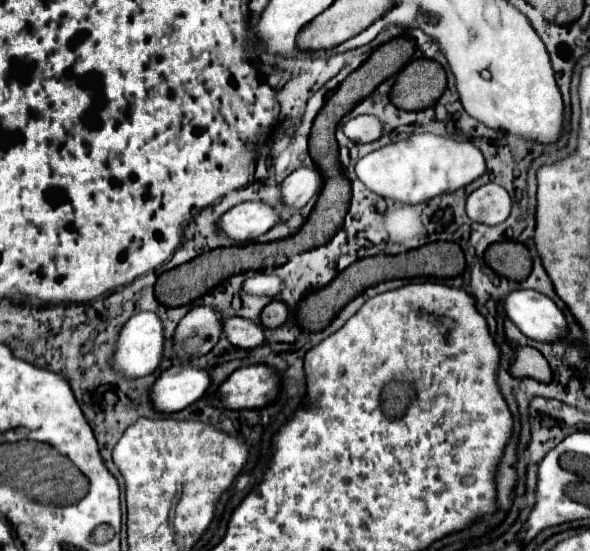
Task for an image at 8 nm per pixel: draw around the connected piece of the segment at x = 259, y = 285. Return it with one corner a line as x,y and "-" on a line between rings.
255,273
253,277
249,277
243,283
243,289
251,295
267,295
267,297
277,297
283,289
283,281
281,277
273,275
273,273

